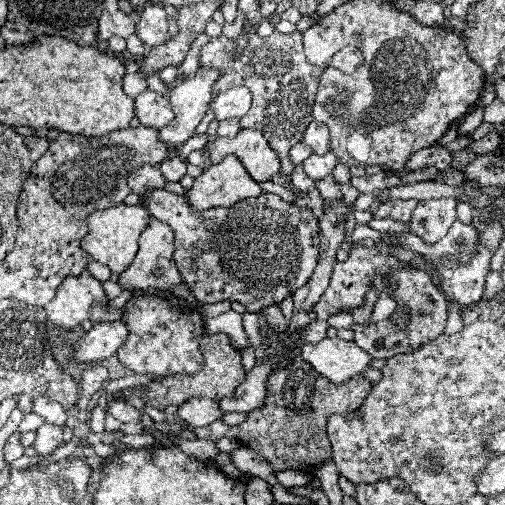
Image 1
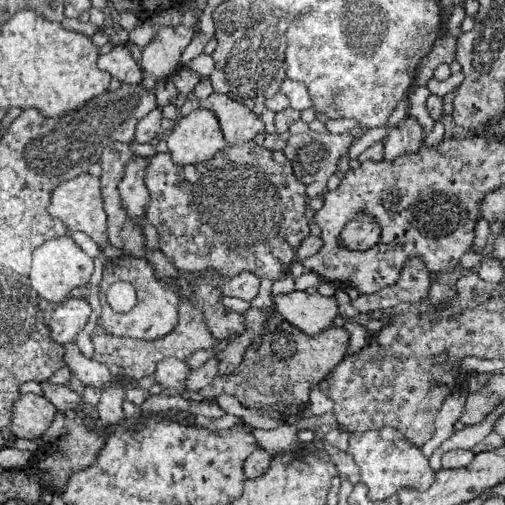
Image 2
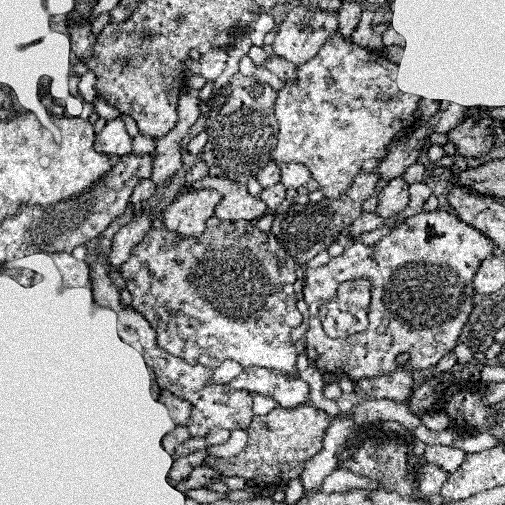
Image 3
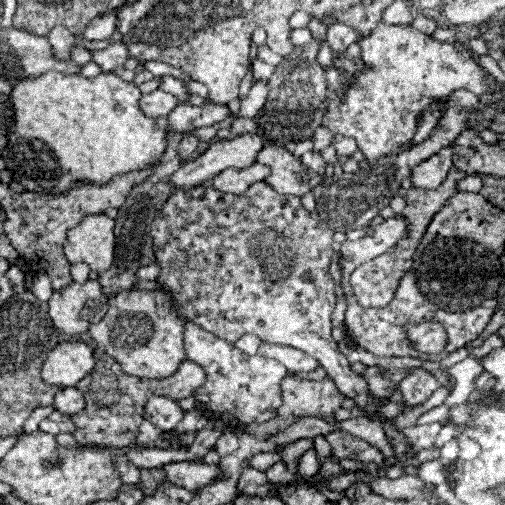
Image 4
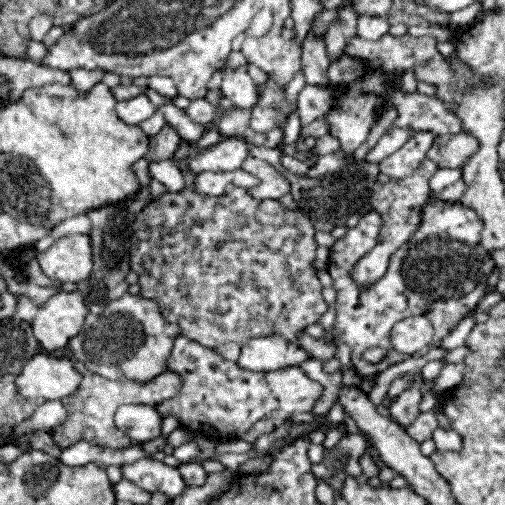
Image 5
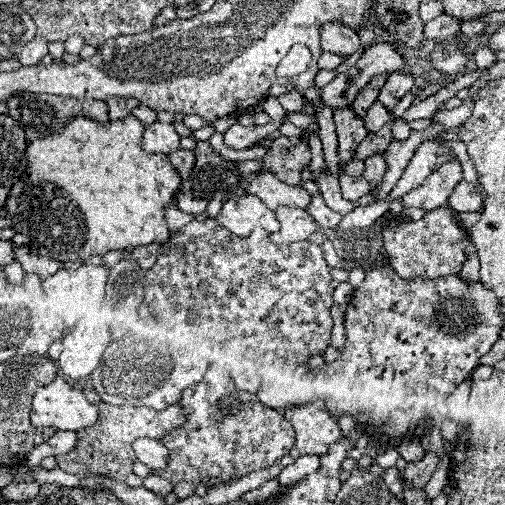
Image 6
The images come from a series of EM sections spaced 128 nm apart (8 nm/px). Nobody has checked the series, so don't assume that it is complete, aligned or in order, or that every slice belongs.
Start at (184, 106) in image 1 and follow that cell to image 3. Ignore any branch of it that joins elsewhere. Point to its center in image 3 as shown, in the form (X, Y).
(139, 64)

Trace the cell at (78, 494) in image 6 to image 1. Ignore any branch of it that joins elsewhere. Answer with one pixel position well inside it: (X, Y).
(49, 438)

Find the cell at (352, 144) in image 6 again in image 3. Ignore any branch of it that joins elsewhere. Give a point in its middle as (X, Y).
(305, 31)

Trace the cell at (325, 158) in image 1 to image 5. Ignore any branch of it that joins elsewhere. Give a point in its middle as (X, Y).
(301, 169)

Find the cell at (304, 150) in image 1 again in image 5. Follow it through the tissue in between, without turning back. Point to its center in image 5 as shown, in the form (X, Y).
(319, 128)

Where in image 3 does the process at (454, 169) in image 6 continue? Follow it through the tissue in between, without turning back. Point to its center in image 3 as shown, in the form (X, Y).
(393, 200)

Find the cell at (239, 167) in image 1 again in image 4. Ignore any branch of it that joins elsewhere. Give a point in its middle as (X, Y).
(235, 181)

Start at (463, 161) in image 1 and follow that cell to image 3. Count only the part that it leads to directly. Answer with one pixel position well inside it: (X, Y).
(419, 193)

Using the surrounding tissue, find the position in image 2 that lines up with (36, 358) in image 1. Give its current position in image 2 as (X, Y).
(20, 329)

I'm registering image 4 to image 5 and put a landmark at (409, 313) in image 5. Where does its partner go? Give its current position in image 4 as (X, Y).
(423, 319)

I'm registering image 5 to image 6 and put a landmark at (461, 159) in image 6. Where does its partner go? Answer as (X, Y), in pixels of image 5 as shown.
(435, 112)

